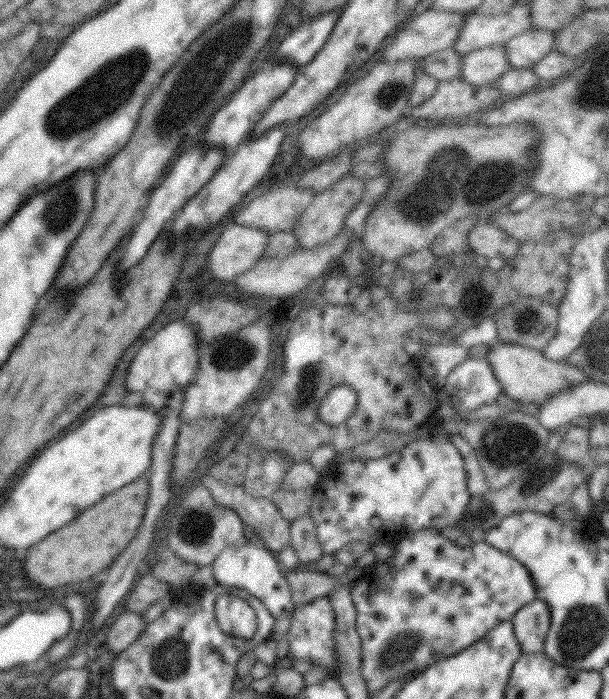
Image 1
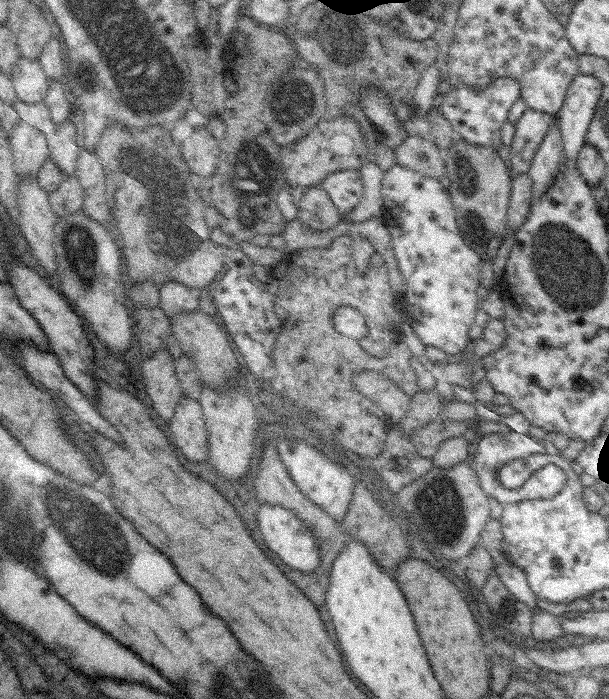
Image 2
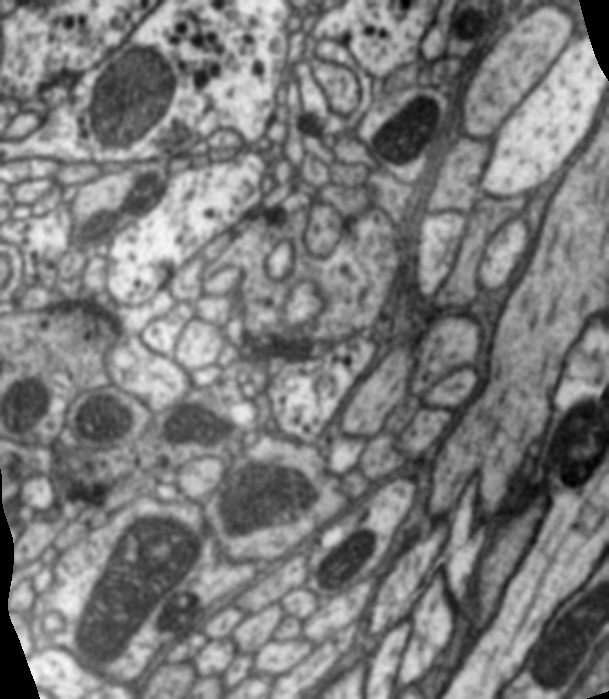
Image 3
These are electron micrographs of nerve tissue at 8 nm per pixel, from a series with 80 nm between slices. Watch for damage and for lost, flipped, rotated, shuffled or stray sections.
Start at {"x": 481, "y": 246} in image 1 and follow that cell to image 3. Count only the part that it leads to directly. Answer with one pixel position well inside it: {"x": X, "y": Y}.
{"x": 199, "y": 475}

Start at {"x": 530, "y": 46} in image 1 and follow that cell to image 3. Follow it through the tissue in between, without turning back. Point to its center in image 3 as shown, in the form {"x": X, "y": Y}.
{"x": 213, "y": 657}

